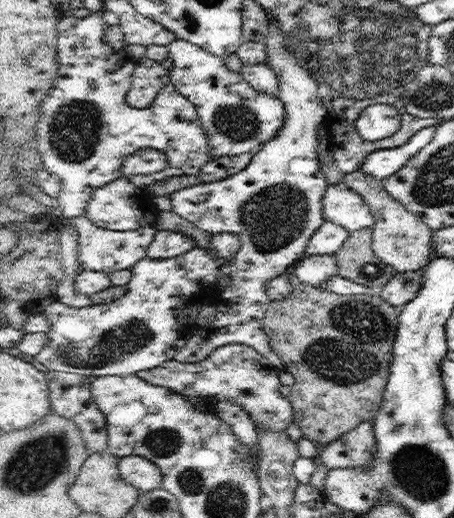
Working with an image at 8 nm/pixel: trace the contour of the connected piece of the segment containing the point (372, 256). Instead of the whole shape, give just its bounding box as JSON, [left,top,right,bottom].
[337,228,397,288]

